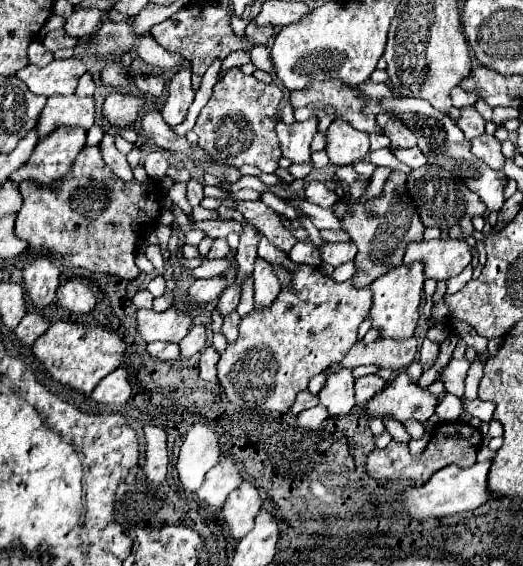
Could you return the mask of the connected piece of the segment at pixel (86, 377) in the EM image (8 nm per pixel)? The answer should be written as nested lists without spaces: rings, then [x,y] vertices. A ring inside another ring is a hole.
[[[57,321],[33,343],[33,353],[53,379],[71,385],[85,395],[91,395],[97,383],[123,363],[125,347],[125,341],[103,325],[89,327],[75,321]]]

